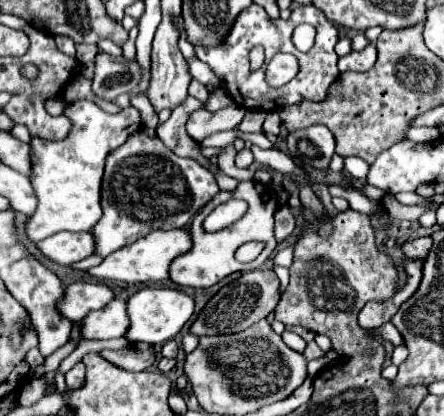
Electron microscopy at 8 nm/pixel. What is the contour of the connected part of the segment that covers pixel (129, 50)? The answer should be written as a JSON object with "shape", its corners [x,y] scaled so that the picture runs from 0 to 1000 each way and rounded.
{"shape":[[[300,65],[300,70],[291,75],[288,96],[273,113],[275,127],[279,137],[286,142],[300,142],[304,137],[306,127],[304,99],[309,84],[311,84],[311,65]]]}

